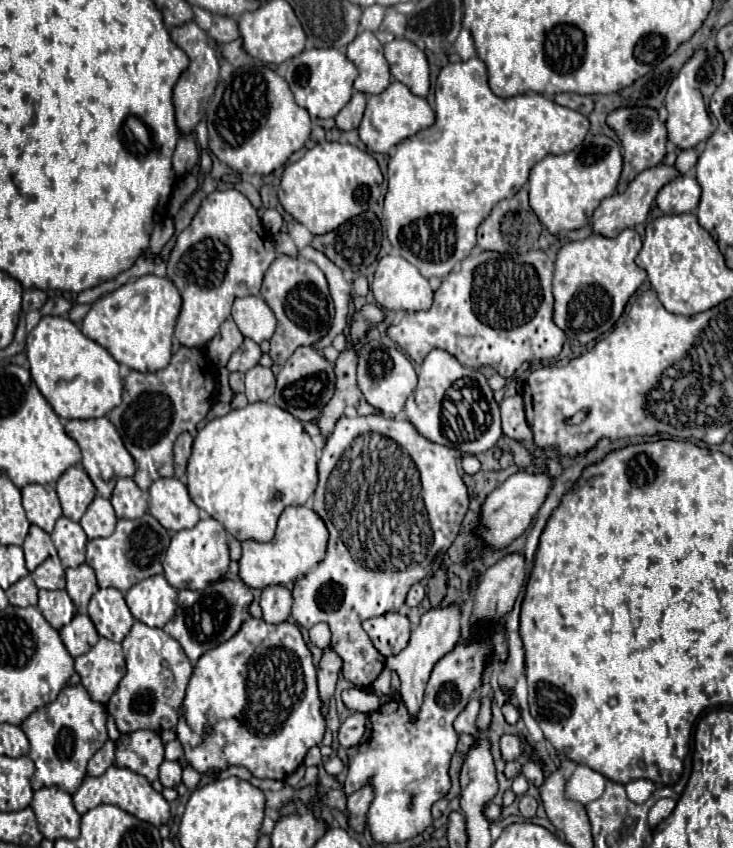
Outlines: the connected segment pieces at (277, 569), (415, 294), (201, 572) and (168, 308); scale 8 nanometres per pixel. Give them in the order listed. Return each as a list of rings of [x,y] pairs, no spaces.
[[[289,506],[283,510],[277,534],[271,542],[259,544],[255,540],[241,542],[243,556],[239,560],[239,576],[251,588],[267,588],[273,584],[287,586],[325,558],[329,532],[315,510],[309,506]]]
[[[383,256],[379,260],[377,272],[375,272],[375,280],[371,284],[371,292],[377,300],[377,304],[383,310],[407,310],[407,312],[421,312],[421,310],[429,310],[433,304],[433,290],[427,282],[427,278],[423,278],[419,274],[419,270],[409,264],[403,256]]]
[[[205,518],[197,522],[193,528],[181,530],[171,538],[171,544],[163,560],[163,570],[165,570],[167,582],[175,590],[185,590],[185,588],[201,590],[207,584],[225,578],[225,574],[229,572],[229,562],[231,558],[229,558],[229,544],[227,544],[225,528],[217,520]]]
[[[147,274],[95,300],[83,318],[81,332],[101,344],[119,364],[137,372],[157,372],[171,360],[171,338],[179,310],[181,296],[175,284],[167,278]]]

